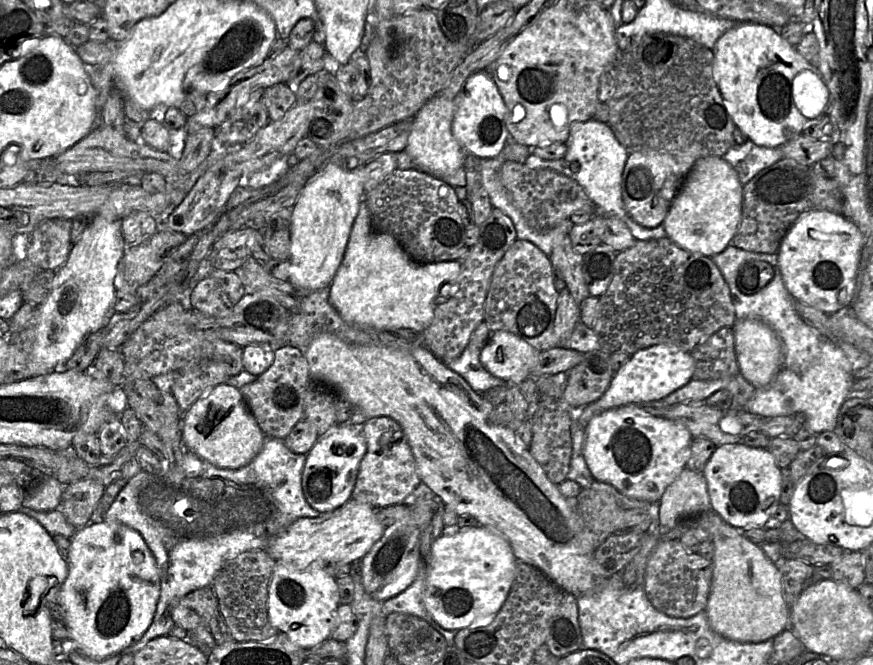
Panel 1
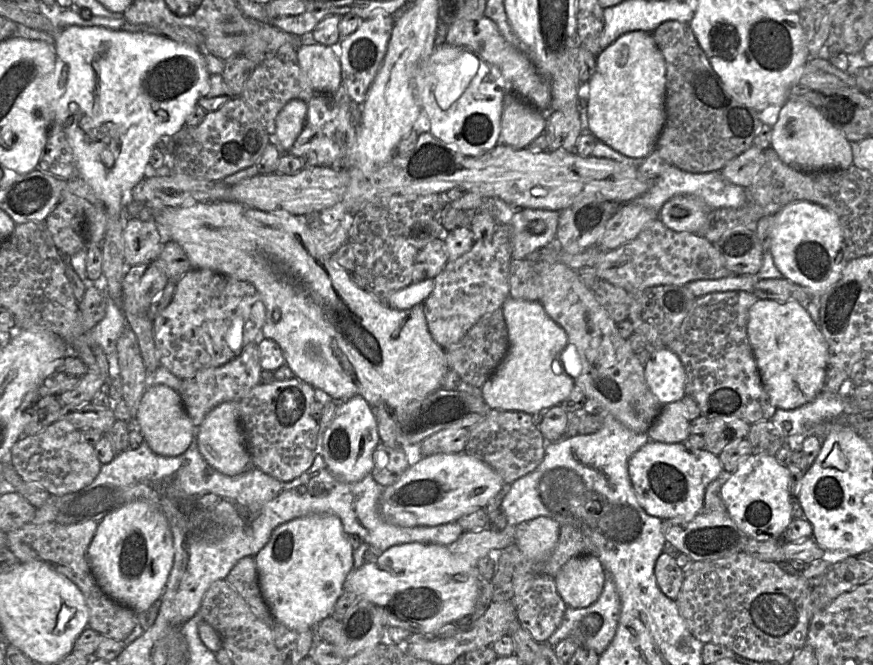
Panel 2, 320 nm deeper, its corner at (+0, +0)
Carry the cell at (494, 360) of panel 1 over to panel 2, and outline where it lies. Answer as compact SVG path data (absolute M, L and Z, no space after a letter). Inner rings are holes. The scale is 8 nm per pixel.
M508 297L502 310L509 347L500 365L481 388L485 403L490 409L530 415L559 405L575 385L575 379L567 371L571 357L568 355L564 363L562 360L562 352L568 345L567 333L546 313L540 301Z

